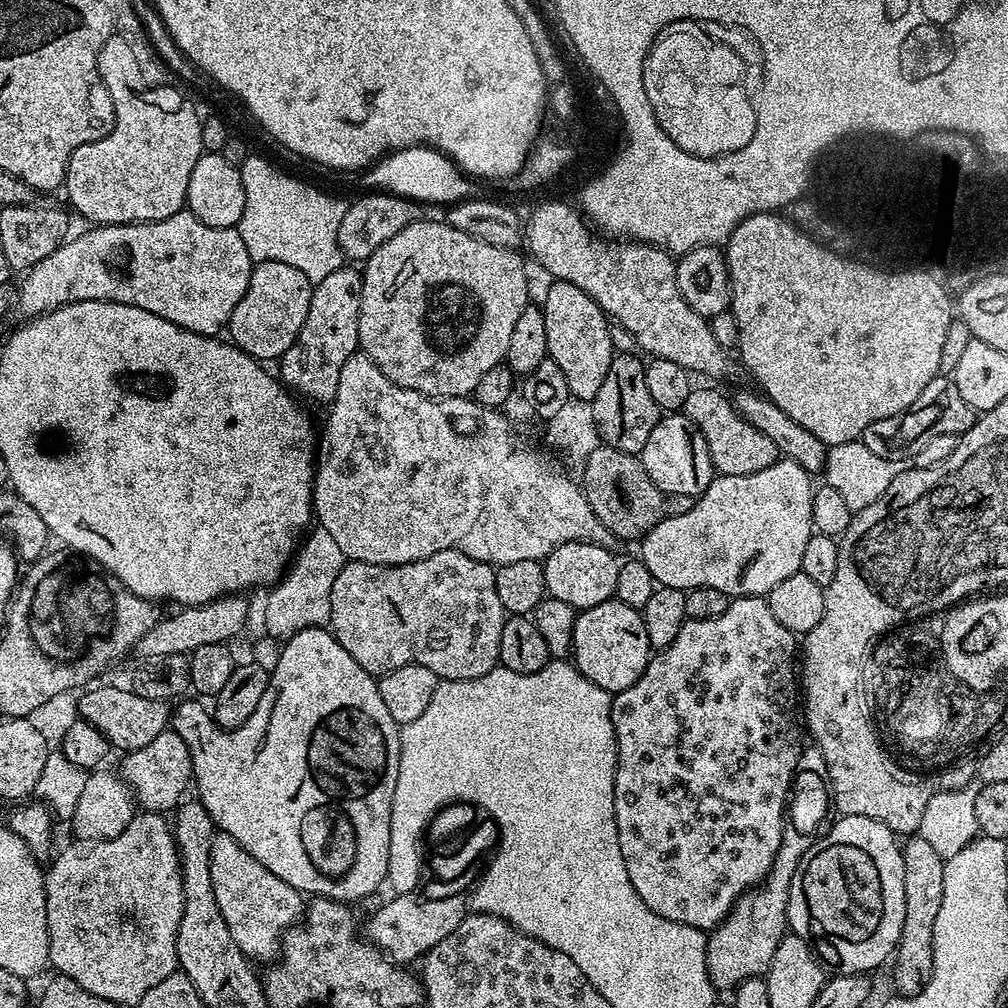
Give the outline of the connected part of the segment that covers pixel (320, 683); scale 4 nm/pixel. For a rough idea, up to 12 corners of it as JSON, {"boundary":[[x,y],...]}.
{"boundary":[[323,627],[227,730],[171,709],[200,805],[301,894],[388,875],[401,725]]}

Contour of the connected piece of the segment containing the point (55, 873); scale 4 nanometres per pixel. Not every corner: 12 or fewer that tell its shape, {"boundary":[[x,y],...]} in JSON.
{"boundary":[[173,825],[46,872],[48,959],[134,1006],[177,971]]}

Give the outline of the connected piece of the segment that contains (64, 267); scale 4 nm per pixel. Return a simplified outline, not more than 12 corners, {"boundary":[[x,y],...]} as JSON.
{"boundary":[[101,224],[18,284],[25,317],[116,300],[216,336],[250,282],[239,227]]}

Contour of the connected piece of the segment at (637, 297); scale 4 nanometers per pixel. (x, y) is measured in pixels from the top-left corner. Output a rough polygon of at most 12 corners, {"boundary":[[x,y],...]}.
{"boundary":[[579,207],[526,216],[549,277],[586,290],[649,357],[727,374],[673,253],[605,238]]}

